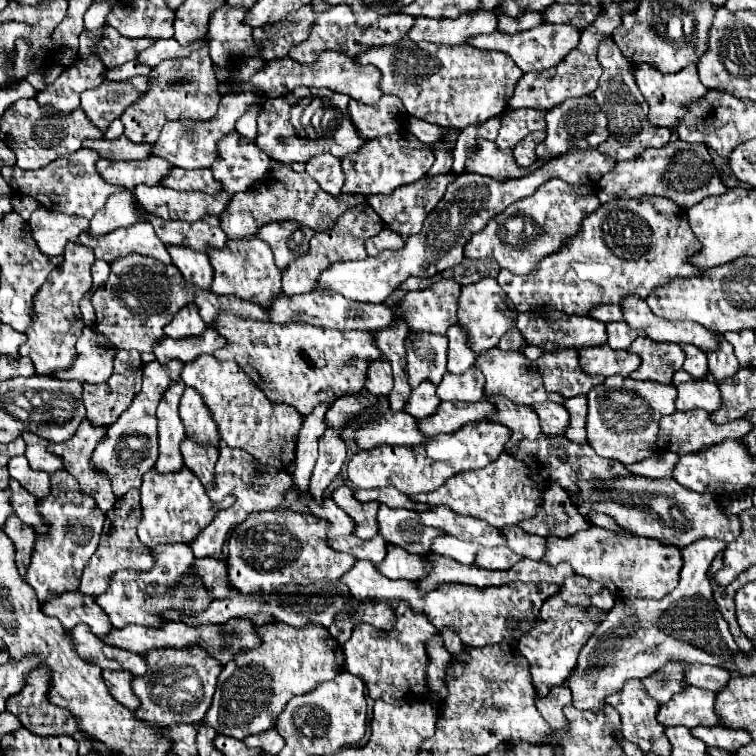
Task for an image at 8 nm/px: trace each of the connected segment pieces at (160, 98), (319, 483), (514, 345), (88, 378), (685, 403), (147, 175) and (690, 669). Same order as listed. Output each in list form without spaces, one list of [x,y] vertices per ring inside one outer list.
[[[212,66],[168,68],[166,74],[170,78],[156,74],[154,82],[150,82],[150,90],[122,114],[120,120],[126,126],[124,134],[132,142],[154,144],[168,120],[210,120],[216,116],[220,94],[218,94],[218,80],[212,78],[214,74]]]
[[[326,428],[326,432],[318,440],[318,446],[320,456],[310,478],[310,494],[320,502],[324,500],[326,486],[340,474],[340,468],[346,460],[346,444],[334,428]]]
[[[512,328],[512,332],[508,332],[508,334],[504,334],[504,336],[500,338],[500,344],[498,344],[498,346],[504,348],[504,350],[520,350],[520,348],[524,346],[522,334],[516,332],[516,328]]]
[[[84,328],[76,344],[76,360],[72,368],[64,368],[64,372],[54,372],[52,376],[78,380],[80,384],[100,384],[112,374],[114,354],[116,350],[112,350],[112,344],[108,344],[104,334],[94,328]]]
[[[710,380],[684,382],[684,384],[678,384],[676,390],[678,390],[676,410],[700,408],[700,410],[706,410],[706,412],[714,412],[722,404],[718,384],[710,382]]]
[[[150,156],[148,160],[98,160],[96,170],[108,184],[134,190],[138,184],[156,186],[172,166],[164,160]]]
[[[686,666],[684,668],[684,680],[688,686],[704,688],[710,692],[720,692],[720,688],[724,688],[728,678],[730,674],[724,668],[716,668],[716,666]]]

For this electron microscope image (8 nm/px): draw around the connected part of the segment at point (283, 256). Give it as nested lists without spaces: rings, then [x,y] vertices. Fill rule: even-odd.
[[[280,220],[264,224],[258,236],[270,244],[276,266],[282,270],[288,266],[288,262],[308,252],[308,242],[314,236],[314,230],[304,224],[296,224],[296,220]]]

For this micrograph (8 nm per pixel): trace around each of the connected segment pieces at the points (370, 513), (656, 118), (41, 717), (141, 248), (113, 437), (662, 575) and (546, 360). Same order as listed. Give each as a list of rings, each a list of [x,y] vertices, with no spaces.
[[[342,486],[332,492],[332,500],[348,514],[352,516],[352,522],[356,522],[356,536],[362,540],[370,540],[378,534],[378,522],[376,522],[376,502],[358,502],[352,492]]]
[[[638,64],[638,66],[634,66],[634,80],[636,80],[646,104],[650,106],[648,120],[654,126],[674,128],[682,120],[680,116],[684,116],[684,106],[700,100],[708,92],[708,88],[700,82],[700,78],[696,74],[696,64],[688,64],[684,70],[680,70],[676,74],[660,74],[656,68],[652,68],[648,64]]]
[[[34,668],[28,674],[24,688],[6,702],[6,710],[36,736],[76,734],[74,718],[66,710],[48,702],[48,680],[46,668]]]
[[[136,222],[134,226],[114,230],[108,236],[88,236],[88,232],[84,232],[78,236],[76,242],[92,248],[94,256],[106,262],[136,252],[136,254],[152,256],[164,264],[172,264],[166,246],[158,240],[152,224],[148,222]]]
[[[170,360],[166,364],[150,362],[144,366],[144,380],[142,390],[132,400],[132,406],[106,430],[104,440],[96,446],[92,454],[92,468],[102,470],[112,480],[112,490],[116,492],[116,498],[122,498],[128,490],[140,488],[144,472],[148,472],[156,460],[158,460],[158,432],[156,432],[156,408],[160,402],[160,396],[166,392],[172,380],[180,378],[182,372],[180,360]]]
[[[598,526],[576,532],[570,538],[548,536],[548,548],[544,554],[546,564],[568,562],[574,574],[588,580],[596,580],[606,586],[616,598],[636,596],[636,598],[664,598],[678,584],[678,574],[682,566],[682,556],[678,548],[670,548],[652,538],[608,532]]]
[[[574,348],[544,352],[538,358],[538,370],[544,378],[546,390],[564,398],[588,394],[590,388],[604,382],[604,376],[590,376],[582,372],[578,364],[578,350]]]

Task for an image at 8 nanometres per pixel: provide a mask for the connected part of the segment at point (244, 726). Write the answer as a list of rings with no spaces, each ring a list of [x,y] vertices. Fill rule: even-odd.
[[[272,620],[258,626],[256,634],[262,644],[252,650],[240,650],[222,668],[216,684],[216,696],[204,718],[204,722],[216,728],[216,732],[238,740],[272,728],[292,696],[306,694],[316,688],[316,684],[334,680],[336,674],[342,672],[344,664],[342,646],[332,640],[330,632],[322,624],[310,622],[294,628],[280,620]]]

